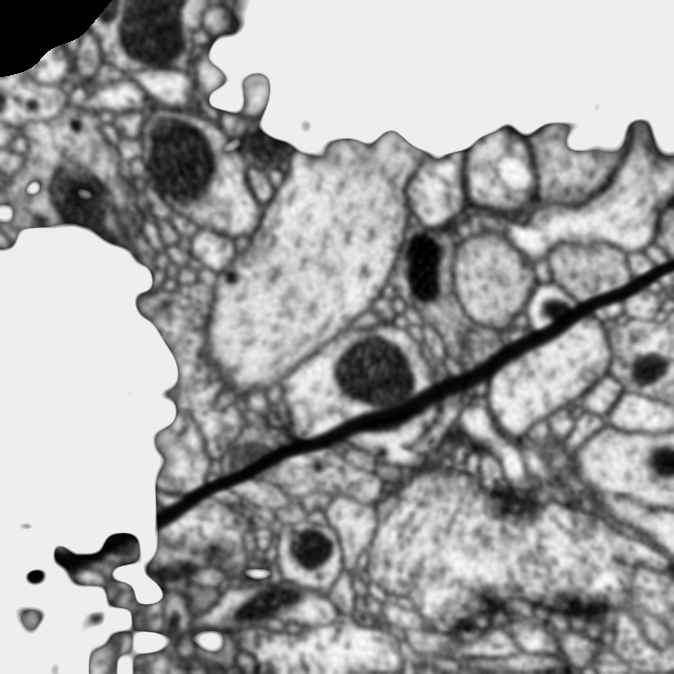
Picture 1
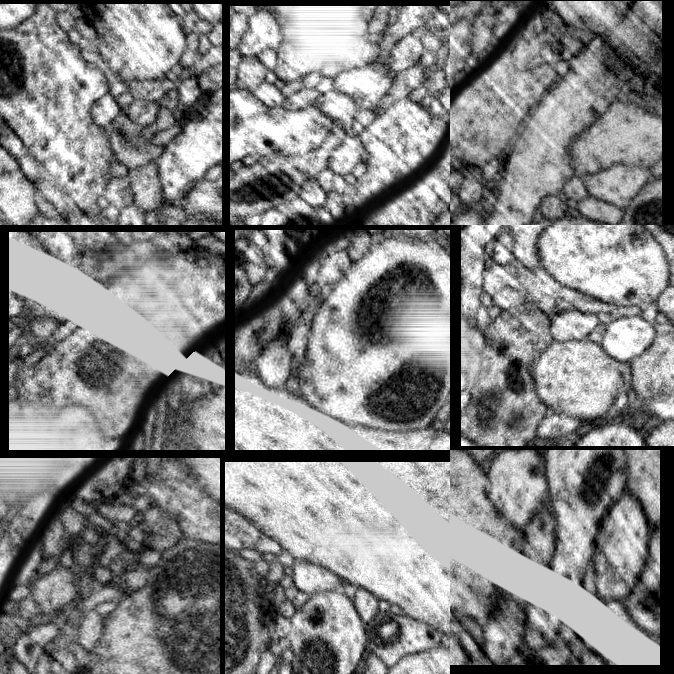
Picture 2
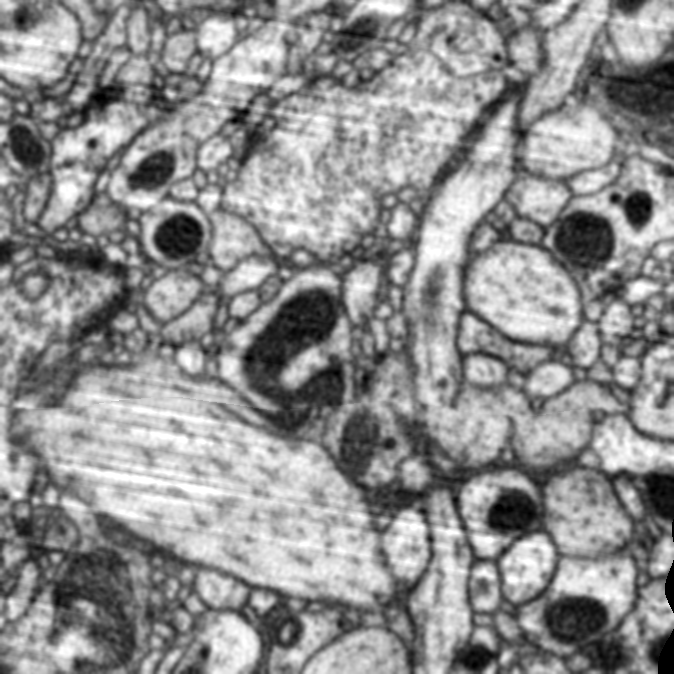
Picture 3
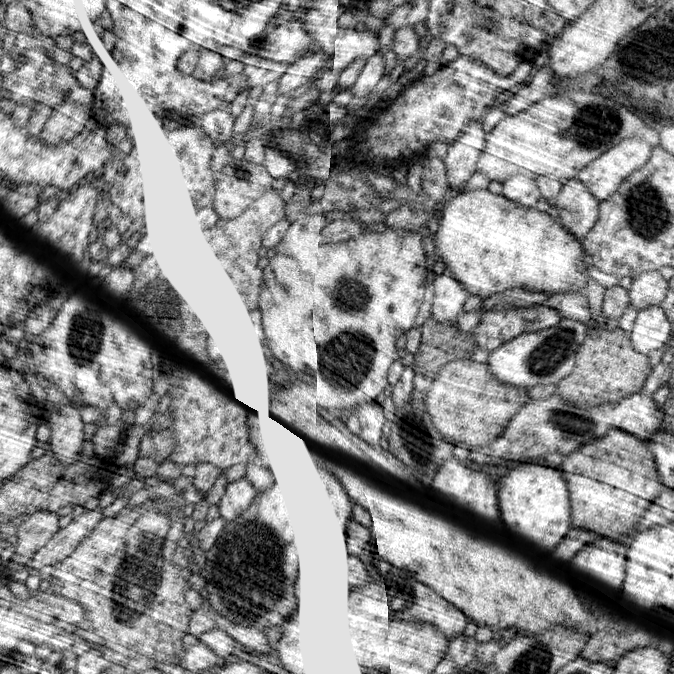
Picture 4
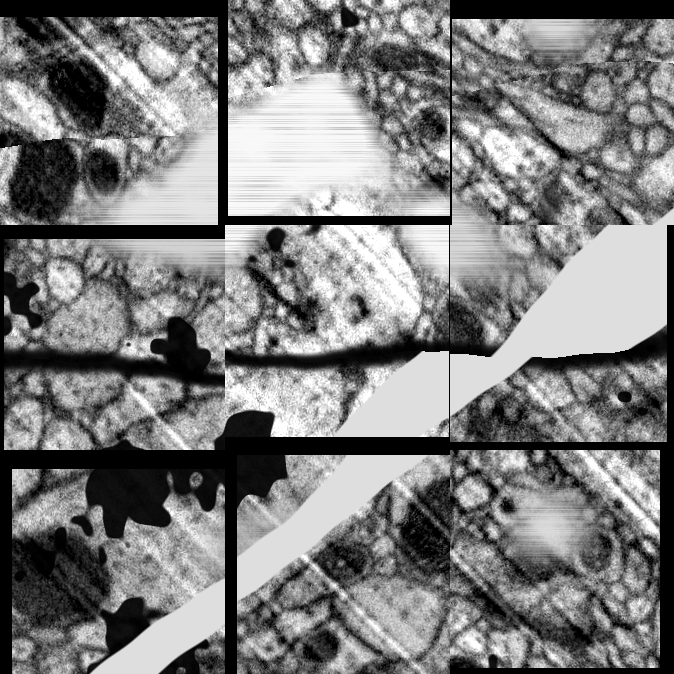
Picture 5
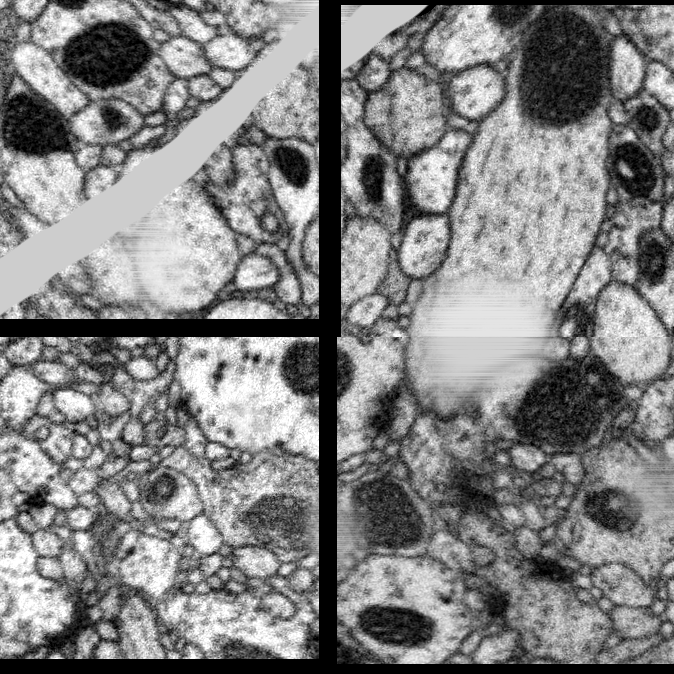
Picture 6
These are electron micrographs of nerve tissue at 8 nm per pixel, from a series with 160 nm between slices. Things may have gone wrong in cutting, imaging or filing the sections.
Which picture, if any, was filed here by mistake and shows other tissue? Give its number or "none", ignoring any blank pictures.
none

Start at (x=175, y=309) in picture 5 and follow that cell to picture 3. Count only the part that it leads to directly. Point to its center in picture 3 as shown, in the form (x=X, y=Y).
(x=544, y=382)

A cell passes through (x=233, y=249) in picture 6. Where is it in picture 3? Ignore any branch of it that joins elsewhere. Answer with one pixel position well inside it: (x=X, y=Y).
(x=518, y=290)

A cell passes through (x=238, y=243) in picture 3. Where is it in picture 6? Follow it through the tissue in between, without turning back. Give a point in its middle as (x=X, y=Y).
(x=166, y=494)

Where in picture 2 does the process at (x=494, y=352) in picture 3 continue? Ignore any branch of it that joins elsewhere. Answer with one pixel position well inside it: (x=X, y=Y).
(x=552, y=299)

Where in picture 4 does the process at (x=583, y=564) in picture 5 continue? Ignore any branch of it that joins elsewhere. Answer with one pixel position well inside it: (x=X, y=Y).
(x=66, y=539)

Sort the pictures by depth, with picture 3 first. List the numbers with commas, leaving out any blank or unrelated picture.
3, 2, 1, 4, 6, 5

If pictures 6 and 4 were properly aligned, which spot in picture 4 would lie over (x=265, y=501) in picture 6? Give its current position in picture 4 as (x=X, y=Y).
(x=173, y=297)

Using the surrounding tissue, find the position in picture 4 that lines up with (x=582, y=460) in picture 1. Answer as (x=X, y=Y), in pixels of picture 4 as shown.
(x=525, y=154)

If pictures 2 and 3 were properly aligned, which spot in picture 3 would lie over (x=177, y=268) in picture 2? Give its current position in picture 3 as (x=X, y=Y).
(x=59, y=264)

